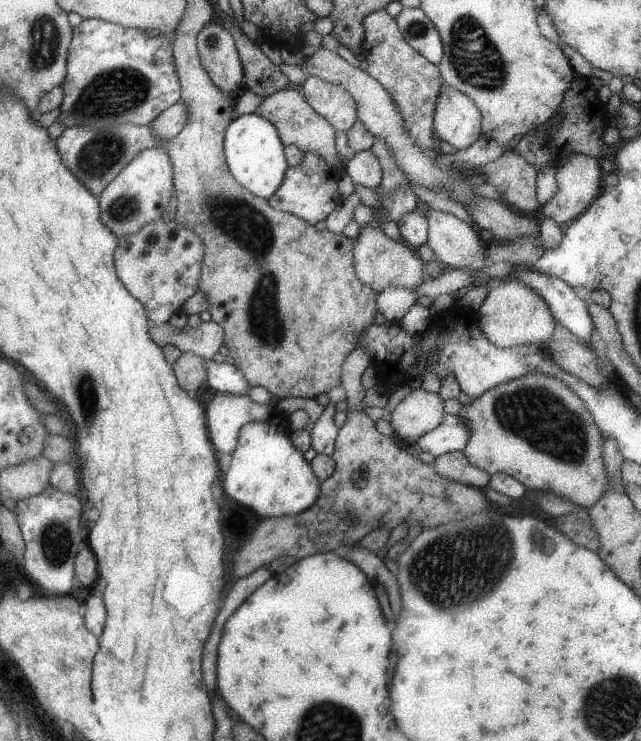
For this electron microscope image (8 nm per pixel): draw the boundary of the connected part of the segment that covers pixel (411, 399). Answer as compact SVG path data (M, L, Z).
M422 387L412 389L389 413L396 434L407 444L440 426L444 416L444 401L440 393L432 393Z

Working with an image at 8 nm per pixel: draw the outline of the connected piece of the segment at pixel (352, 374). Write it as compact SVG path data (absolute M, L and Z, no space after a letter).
M357 348L346 357L341 370L341 387L346 390L347 410L364 410L363 399L367 389L361 382L362 374L368 366L372 365L372 356L364 350Z

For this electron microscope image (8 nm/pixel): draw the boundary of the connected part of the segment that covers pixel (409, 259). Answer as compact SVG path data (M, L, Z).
M372 224L363 226L355 242L357 276L366 286L373 287L378 293L386 290L388 286L414 289L428 281L428 274L424 272L424 261L417 250L410 248L402 240L392 240L379 226Z

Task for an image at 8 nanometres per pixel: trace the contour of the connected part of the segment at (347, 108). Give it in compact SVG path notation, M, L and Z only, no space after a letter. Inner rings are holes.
M306 76L303 90L310 106L314 107L333 127L342 132L358 120L356 101L342 86L324 82L318 76Z

